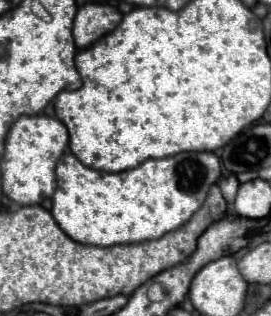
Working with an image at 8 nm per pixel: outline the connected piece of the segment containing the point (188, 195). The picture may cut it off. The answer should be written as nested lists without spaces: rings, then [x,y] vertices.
[[[210,151],[148,159],[120,173],[90,169],[72,153],[64,153],[56,165],[58,187],[52,195],[52,217],[70,239],[84,245],[108,247],[158,239],[182,227],[200,209],[220,173],[220,159]]]

